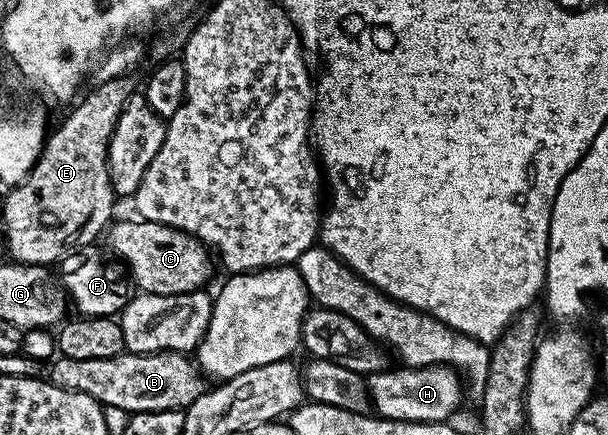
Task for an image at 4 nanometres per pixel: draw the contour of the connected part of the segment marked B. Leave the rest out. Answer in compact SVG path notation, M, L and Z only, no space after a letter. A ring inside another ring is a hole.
M121 352L113 359L69 359L62 355L50 362L49 379L57 387L77 391L97 399L102 406L121 407L126 413L148 413L149 411L187 410L209 385L198 364L186 353L129 353Z

